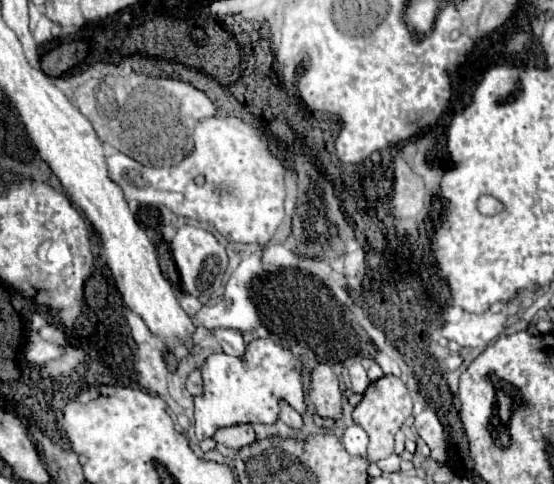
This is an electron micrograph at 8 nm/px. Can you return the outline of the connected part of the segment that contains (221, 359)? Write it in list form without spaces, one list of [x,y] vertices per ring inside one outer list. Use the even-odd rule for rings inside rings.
[[[260,338],[246,346],[244,358],[228,354],[212,354],[202,368],[204,396],[194,398],[194,434],[202,442],[218,428],[234,424],[272,424],[278,420],[278,400],[284,398],[296,412],[304,414],[306,396],[302,376],[298,372],[298,356],[278,346],[272,338]]]

